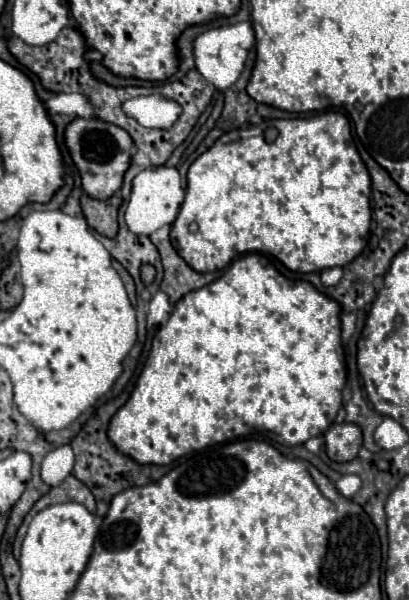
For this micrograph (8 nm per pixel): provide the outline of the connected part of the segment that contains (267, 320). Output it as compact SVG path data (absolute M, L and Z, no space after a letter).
M249 252L225 270L223 276L219 276L215 282L207 284L207 288L199 288L195 292L189 292L179 300L169 316L169 320L159 328L159 332L153 338L151 352L147 358L147 364L143 372L137 378L137 386L127 400L111 418L107 436L119 448L119 452L131 456L139 464L169 464L173 458L183 456L187 452L203 450L213 444L229 442L233 438L251 434L251 432L273 432L279 436L279 444L283 446L295 446L295 444L305 444L313 436L321 436L331 422L335 420L341 404L343 404L343 388L345 388L345 368L343 368L343 346L341 346L341 322L339 322L339 304L325 294L321 294L315 286L309 282L291 282L285 276L281 276L271 260L265 254L259 252Z

